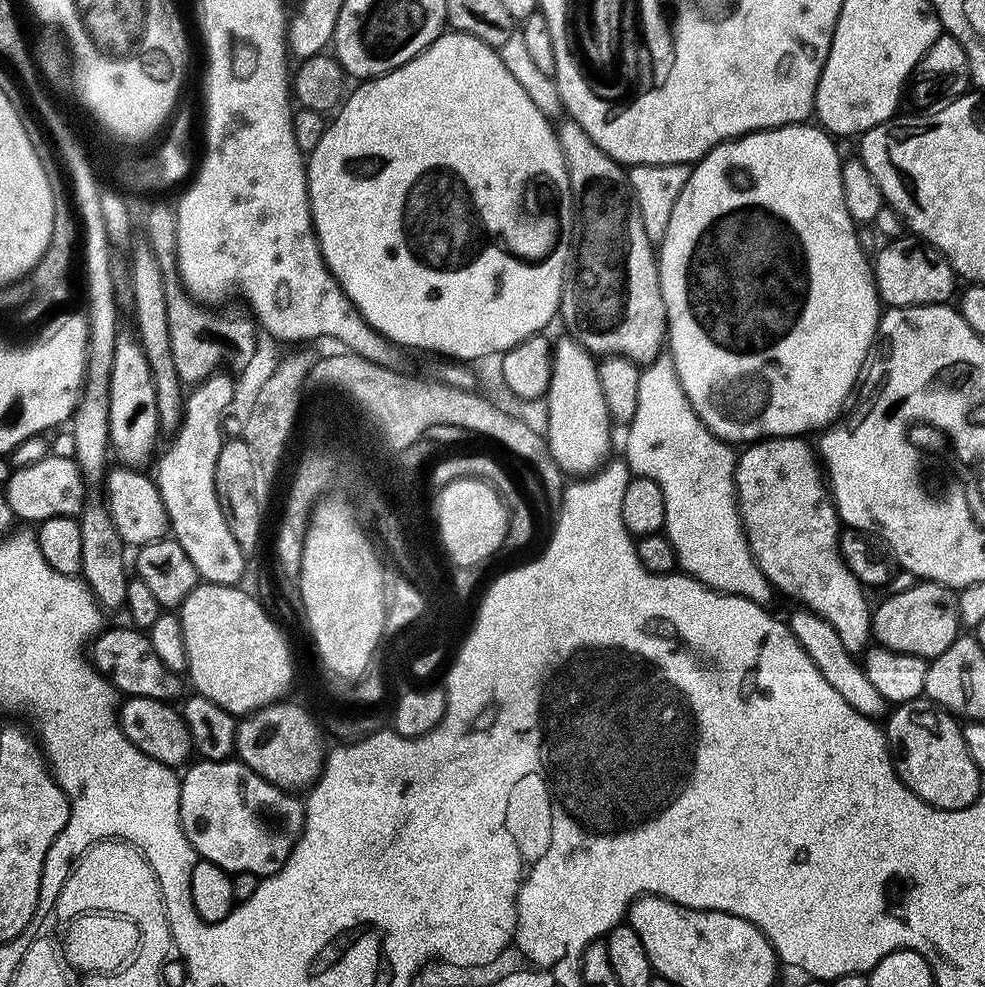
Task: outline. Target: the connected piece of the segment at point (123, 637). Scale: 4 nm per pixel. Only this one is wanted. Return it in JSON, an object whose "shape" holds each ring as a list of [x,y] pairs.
{"shape":[[[109,627],[93,639],[90,646],[92,664],[105,676],[105,679],[111,681],[119,693],[127,697],[148,697],[165,702],[173,701],[173,697],[180,692],[181,677],[162,665],[162,660],[155,654],[153,644],[149,642],[143,631],[127,627],[112,629]]]}

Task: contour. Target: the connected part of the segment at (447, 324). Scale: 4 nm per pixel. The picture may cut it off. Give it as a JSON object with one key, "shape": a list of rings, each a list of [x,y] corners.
{"shape":[[[448,30],[448,31],[445,31],[445,32],[444,32],[444,33],[443,33],[443,34],[441,34],[441,35],[440,35],[440,37],[439,37],[439,38],[438,38],[438,39],[437,39],[437,40],[435,40],[435,42],[433,42],[433,43],[432,43],[432,45],[430,45],[430,47],[428,47],[428,48],[427,48],[427,49],[426,49],[426,51],[425,51],[425,52],[419,52],[419,53],[418,53],[418,54],[417,54],[417,56],[415,56],[415,58],[413,58],[413,60],[411,60],[411,61],[410,61],[410,62],[406,62],[406,63],[405,63],[405,64],[404,64],[404,65],[402,65],[402,67],[400,67],[400,68],[396,68],[396,69],[395,69],[395,70],[394,70],[394,71],[392,71],[392,72],[387,72],[387,74],[385,74],[385,76],[377,76],[377,77],[375,77],[375,78],[368,78],[368,79],[365,79],[365,80],[364,80],[364,81],[363,81],[363,83],[361,83],[361,84],[364,84],[364,85],[362,85],[362,86],[361,86],[361,88],[356,88],[356,89],[354,89],[354,88],[355,88],[355,87],[353,87],[353,88],[352,88],[352,89],[351,89],[351,91],[349,91],[349,92],[348,92],[348,93],[347,93],[347,96],[346,96],[346,99],[345,99],[345,101],[344,101],[344,103],[343,103],[343,104],[341,104],[341,105],[340,105],[340,107],[339,107],[339,109],[338,109],[338,111],[337,111],[337,112],[336,112],[336,113],[335,113],[335,115],[333,115],[333,116],[332,116],[332,117],[331,117],[331,120],[332,120],[332,119],[333,119],[333,120],[332,120],[332,125],[330,125],[330,126],[329,126],[329,128],[328,128],[328,129],[326,129],[326,130],[325,130],[325,132],[324,132],[324,133],[322,133],[322,134],[321,134],[321,136],[320,136],[320,141],[318,141],[318,142],[317,142],[317,144],[316,144],[316,145],[314,145],[314,146],[313,146],[313,148],[312,148],[312,153],[311,153],[311,152],[310,152],[310,151],[309,151],[309,152],[308,152],[308,153],[307,153],[307,156],[306,156],[306,171],[307,171],[307,173],[308,173],[308,205],[310,205],[310,207],[312,207],[312,226],[313,226],[313,229],[314,229],[314,231],[315,231],[315,234],[316,234],[316,241],[318,241],[318,242],[319,242],[319,243],[320,243],[320,253],[322,253],[322,255],[323,255],[323,256],[324,256],[324,262],[325,262],[325,264],[327,264],[327,266],[328,266],[328,269],[330,269],[330,270],[331,270],[331,272],[332,272],[332,277],[334,277],[334,278],[335,278],[335,279],[336,279],[336,281],[338,281],[338,282],[339,282],[339,284],[340,284],[340,289],[341,289],[341,290],[343,290],[343,292],[345,292],[345,293],[346,293],[346,294],[347,294],[347,295],[348,295],[348,297],[350,297],[350,299],[352,299],[352,305],[354,305],[354,307],[356,307],[356,308],[357,308],[357,309],[358,309],[358,311],[360,311],[360,316],[361,316],[361,318],[362,318],[362,319],[363,319],[363,320],[364,320],[364,321],[366,321],[366,323],[367,323],[367,324],[368,324],[368,325],[370,325],[370,327],[371,327],[371,328],[372,328],[372,329],[374,329],[374,330],[375,330],[375,331],[376,331],[376,332],[381,332],[381,334],[382,334],[382,335],[384,335],[384,337],[385,337],[385,338],[387,338],[387,340],[388,340],[388,341],[390,341],[390,342],[391,342],[391,343],[392,343],[392,344],[393,344],[393,345],[396,345],[396,346],[399,346],[399,347],[400,347],[400,348],[401,348],[401,349],[403,349],[403,348],[402,348],[402,347],[404,347],[404,348],[421,348],[421,350],[422,350],[422,351],[424,351],[424,352],[437,352],[437,354],[438,354],[438,355],[440,355],[440,356],[448,356],[448,357],[444,357],[444,358],[451,358],[451,359],[452,359],[452,360],[453,360],[453,361],[456,361],[456,362],[473,362],[473,361],[472,361],[472,360],[480,360],[480,359],[482,359],[482,358],[483,358],[483,356],[492,356],[492,355],[494,355],[494,356],[493,356],[493,357],[495,357],[495,356],[496,356],[496,355],[497,355],[497,354],[503,354],[503,353],[505,353],[505,352],[507,352],[507,351],[508,351],[508,349],[509,349],[509,348],[513,348],[513,346],[514,346],[514,345],[516,345],[516,344],[517,344],[517,343],[518,343],[518,342],[522,342],[522,341],[523,341],[523,340],[525,340],[525,339],[526,339],[526,338],[530,338],[530,337],[531,337],[531,336],[535,336],[535,335],[537,335],[537,334],[540,334],[540,333],[543,333],[543,332],[544,332],[544,331],[545,331],[545,329],[544,329],[544,327],[546,327],[546,326],[547,326],[547,324],[548,324],[548,323],[550,323],[550,322],[551,322],[551,320],[552,320],[552,319],[553,319],[553,320],[554,320],[554,321],[555,321],[555,320],[556,320],[556,319],[557,319],[557,316],[558,316],[558,313],[559,313],[559,310],[560,310],[560,295],[561,295],[561,294],[562,294],[562,290],[563,290],[563,289],[564,289],[564,269],[565,269],[565,268],[567,268],[567,267],[568,267],[568,250],[569,250],[569,247],[570,247],[570,244],[569,244],[569,241],[571,241],[571,239],[572,239],[572,195],[571,195],[571,194],[570,194],[570,178],[569,178],[569,177],[568,177],[568,171],[567,171],[567,170],[566,170],[566,162],[565,162],[565,161],[564,161],[564,155],[563,155],[563,154],[562,154],[562,150],[561,150],[561,149],[560,149],[560,143],[559,143],[559,142],[558,142],[558,138],[557,138],[557,137],[556,137],[556,128],[555,128],[555,127],[554,127],[554,124],[553,124],[553,121],[552,121],[552,120],[551,120],[551,119],[549,119],[549,117],[546,117],[546,116],[544,116],[544,115],[543,115],[543,114],[542,114],[542,110],[538,110],[538,106],[534,106],[534,102],[530,102],[530,98],[529,98],[529,96],[527,96],[527,94],[526,94],[526,90],[522,90],[522,86],[518,86],[518,82],[517,82],[517,80],[516,80],[516,79],[514,79],[514,77],[512,77],[512,76],[511,76],[511,74],[510,74],[510,70],[506,70],[506,66],[505,66],[505,65],[504,65],[504,63],[503,63],[503,62],[502,62],[502,58],[501,58],[501,57],[500,57],[500,54],[499,54],[499,51],[497,51],[497,49],[494,49],[494,48],[491,48],[491,46],[489,46],[489,44],[487,44],[487,43],[486,43],[486,42],[482,42],[482,41],[481,41],[481,40],[479,40],[479,39],[478,39],[478,38],[474,38],[474,37],[473,37],[473,36],[471,36],[471,35],[470,35],[470,34],[466,34],[466,33],[465,33],[465,32],[453,32],[453,31],[451,31],[451,30]]]}

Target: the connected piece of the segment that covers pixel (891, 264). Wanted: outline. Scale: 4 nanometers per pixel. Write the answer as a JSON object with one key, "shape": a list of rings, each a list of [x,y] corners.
{"shape":[[[903,234],[892,240],[880,253],[874,256],[874,279],[876,293],[888,308],[913,308],[927,304],[948,304],[958,277],[948,260],[938,249],[925,244],[923,240]]]}

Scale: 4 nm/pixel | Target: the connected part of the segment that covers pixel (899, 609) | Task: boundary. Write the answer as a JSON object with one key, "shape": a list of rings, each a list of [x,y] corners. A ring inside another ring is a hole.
{"shape":[[[918,582],[901,592],[892,592],[881,602],[875,605],[871,613],[872,636],[875,643],[882,648],[889,648],[895,652],[905,652],[911,656],[922,656],[931,658],[942,654],[950,642],[954,642],[961,631],[960,615],[956,609],[957,593],[949,588],[947,584],[937,584],[935,582]]]}

